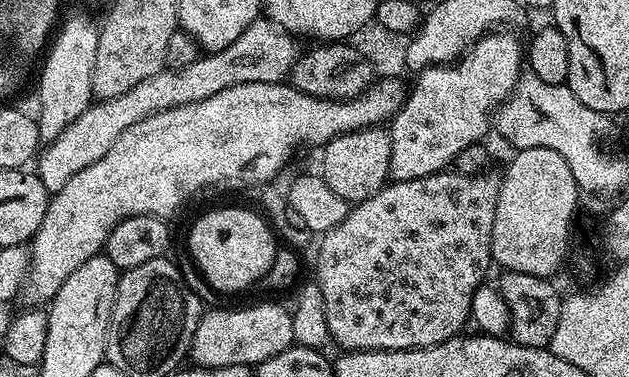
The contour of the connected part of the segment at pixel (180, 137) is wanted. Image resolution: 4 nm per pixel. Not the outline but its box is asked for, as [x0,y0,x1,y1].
[24,77,407,303]

